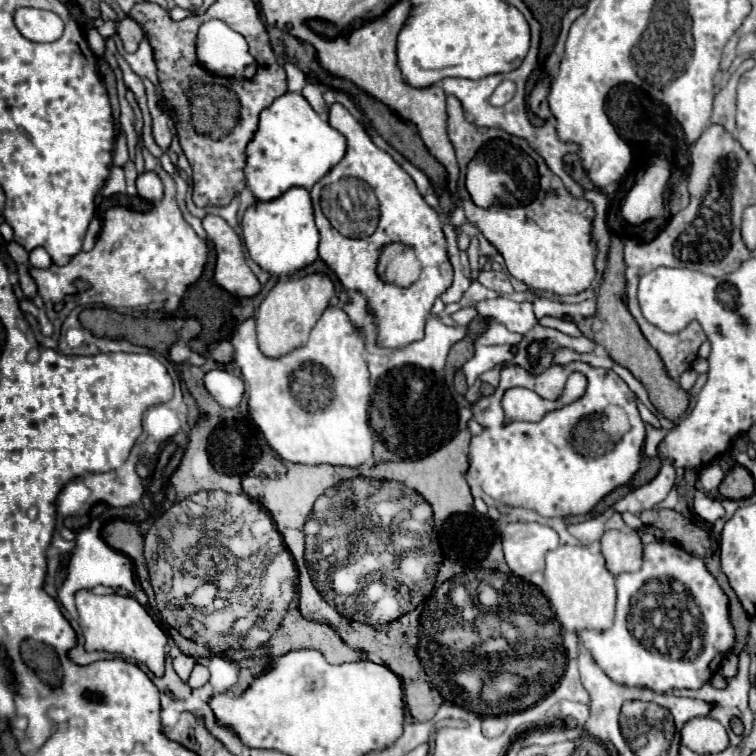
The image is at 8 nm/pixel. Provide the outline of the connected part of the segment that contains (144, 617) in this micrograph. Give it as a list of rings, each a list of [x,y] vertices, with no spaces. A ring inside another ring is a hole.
[[[80,590],[76,594],[76,608],[78,608],[78,624],[86,638],[84,644],[86,650],[114,652],[120,654],[122,658],[148,666],[156,676],[164,676],[168,636],[162,632],[162,628],[152,620],[148,610],[136,598],[122,594],[96,596],[90,590]]]

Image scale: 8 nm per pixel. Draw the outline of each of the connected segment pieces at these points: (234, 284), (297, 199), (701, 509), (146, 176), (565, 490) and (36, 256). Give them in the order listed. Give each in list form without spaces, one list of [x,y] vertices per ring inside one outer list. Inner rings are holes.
[[[206,214],[202,224],[206,234],[214,242],[218,256],[214,270],[216,284],[242,298],[256,296],[262,284],[246,264],[240,236],[226,224],[226,220],[220,220],[220,216],[214,214]]]
[[[294,186],[270,202],[254,202],[242,216],[242,236],[250,258],[270,274],[288,278],[292,272],[312,264],[318,258],[320,234],[314,224],[310,192]]]
[[[698,492],[696,494],[696,498],[694,498],[694,510],[696,510],[696,514],[702,518],[702,520],[706,520],[706,522],[716,522],[718,518],[722,518],[724,514],[726,514],[726,510],[724,510],[724,506],[720,504],[720,500],[714,500],[714,498],[708,498],[706,494],[702,494],[702,492]]]
[[[142,172],[136,180],[138,194],[150,202],[162,200],[162,180],[156,172]]]
[[[574,362],[574,364],[568,364],[568,366],[556,366],[556,364],[554,364],[554,366],[550,366],[548,370],[544,370],[542,374],[532,374],[532,372],[528,372],[528,370],[520,368],[520,366],[504,366],[504,368],[502,368],[502,376],[500,376],[500,386],[496,388],[496,392],[494,392],[492,396],[484,396],[484,398],[480,398],[480,400],[474,404],[472,414],[474,414],[474,420],[480,422],[480,426],[482,426],[484,430],[482,430],[480,436],[472,436],[470,442],[469,469],[466,474],[468,485],[469,480],[478,480],[478,482],[482,484],[482,490],[484,490],[490,498],[494,498],[494,500],[498,500],[498,502],[502,502],[502,504],[506,504],[506,506],[530,508],[530,510],[536,510],[536,512],[542,514],[542,516],[560,516],[560,518],[564,518],[564,516],[580,516],[580,514],[588,514],[588,512],[590,512],[590,510],[592,510],[592,508],[594,508],[594,506],[596,506],[606,494],[610,494],[614,488],[626,484],[626,482],[638,472],[638,468],[640,468],[642,446],[644,446],[644,440],[646,440],[646,426],[644,426],[642,418],[640,418],[638,404],[636,404],[636,400],[634,400],[632,390],[624,384],[624,380],[622,380],[616,372],[606,370],[606,368],[592,368],[592,366],[588,366],[588,364]],[[572,372],[582,372],[582,374],[586,376],[586,380],[588,380],[586,392],[584,392],[578,400],[574,400],[572,404],[568,404],[568,406],[564,406],[564,408],[558,408],[558,410],[546,412],[546,414],[542,416],[542,420],[538,420],[538,422],[516,422],[516,420],[506,422],[506,414],[504,414],[502,404],[500,404],[500,402],[502,402],[502,396],[504,396],[506,390],[516,388],[516,386],[522,386],[522,388],[528,388],[528,390],[534,390],[534,392],[540,392],[540,394],[542,394],[542,392],[548,392],[548,384],[564,384],[566,378],[568,378]]]
[[[34,248],[30,252],[30,264],[34,268],[48,268],[48,260],[50,260],[50,256],[48,256],[48,252],[44,248]]]

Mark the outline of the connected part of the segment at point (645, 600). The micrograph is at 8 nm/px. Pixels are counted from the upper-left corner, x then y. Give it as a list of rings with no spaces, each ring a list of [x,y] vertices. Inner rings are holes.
[[[668,540],[646,544],[644,546],[642,568],[638,572],[620,574],[616,578],[616,588],[618,588],[618,602],[616,602],[614,626],[610,630],[602,630],[602,632],[596,632],[596,630],[582,630],[580,632],[580,638],[582,638],[584,646],[590,650],[594,662],[606,672],[606,676],[616,684],[644,686],[644,688],[650,688],[654,692],[668,692],[668,690],[674,690],[674,688],[702,688],[706,682],[710,682],[710,678],[720,668],[722,658],[728,652],[732,652],[732,648],[734,648],[736,630],[734,630],[732,618],[730,618],[730,600],[728,600],[726,592],[718,586],[714,576],[706,570],[704,560],[684,552],[680,546],[676,546]],[[652,580],[656,580],[656,582],[658,580],[676,580],[678,584],[684,586],[684,598],[676,598],[676,606],[672,606],[672,610],[670,610],[668,604],[666,604],[668,610],[664,610],[664,594],[654,594],[654,612],[664,614],[664,616],[654,616],[654,612],[652,612],[652,592],[638,594]],[[628,616],[630,616],[632,626],[640,624],[646,630],[646,634],[654,634],[654,624],[658,624],[656,636],[650,638],[650,644],[644,644],[642,640],[638,640],[630,632]]]

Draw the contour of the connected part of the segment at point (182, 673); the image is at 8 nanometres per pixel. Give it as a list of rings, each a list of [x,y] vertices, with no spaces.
[[[180,654],[178,658],[174,658],[174,670],[178,672],[178,676],[182,680],[188,680],[194,664],[196,664],[196,658],[194,656],[188,656],[188,654]]]

